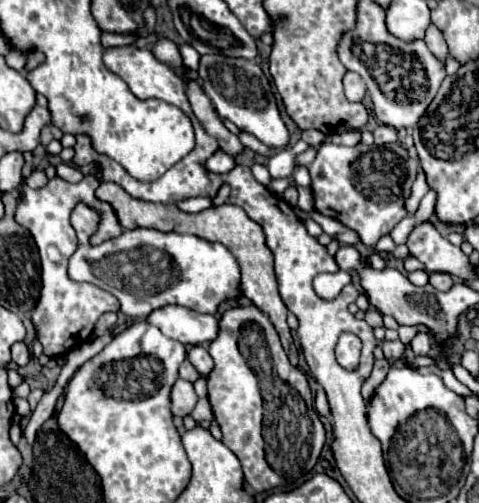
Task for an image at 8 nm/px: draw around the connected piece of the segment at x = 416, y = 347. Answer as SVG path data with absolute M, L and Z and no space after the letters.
M417 332L417 336L409 342L409 346L411 346L411 350L415 352L415 356L421 356L421 354L427 354L429 352L429 334L425 334L425 332Z

